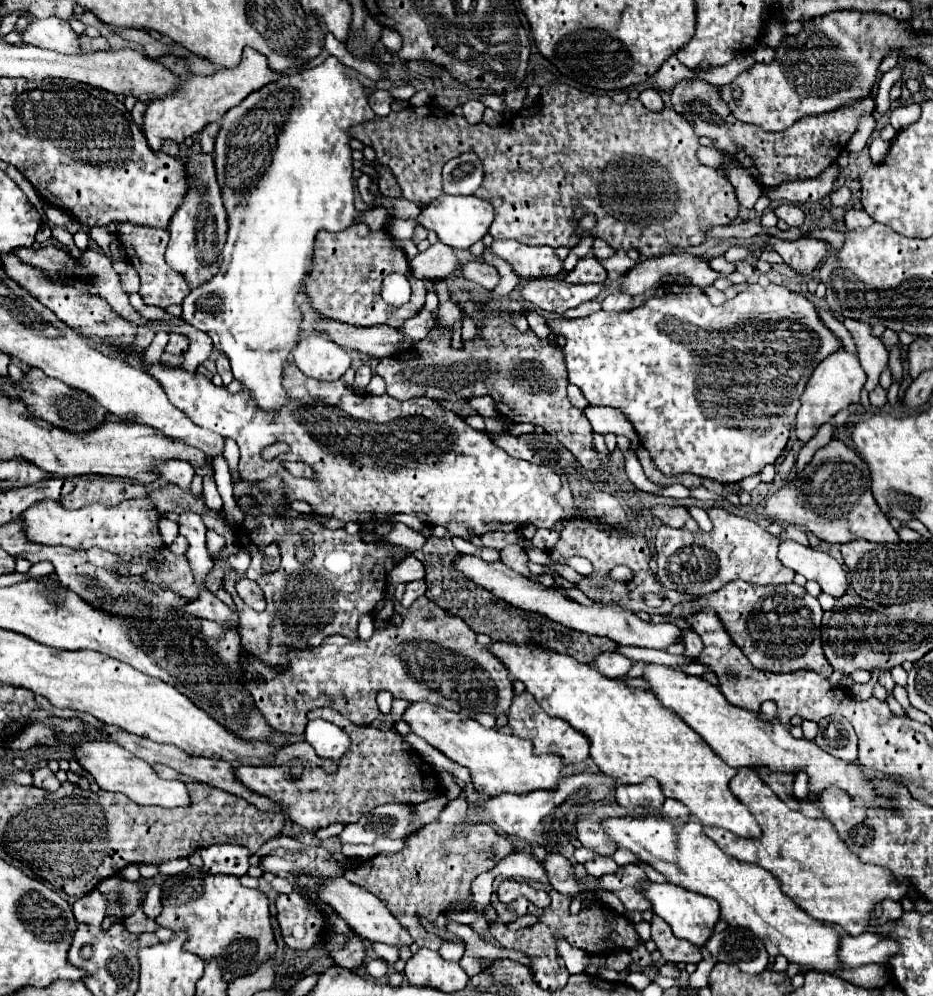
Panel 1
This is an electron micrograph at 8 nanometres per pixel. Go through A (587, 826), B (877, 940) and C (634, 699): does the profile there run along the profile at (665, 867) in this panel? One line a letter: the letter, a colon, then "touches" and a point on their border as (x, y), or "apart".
A: touches (605, 831)
B: touches (838, 954)
C: touches (698, 819)

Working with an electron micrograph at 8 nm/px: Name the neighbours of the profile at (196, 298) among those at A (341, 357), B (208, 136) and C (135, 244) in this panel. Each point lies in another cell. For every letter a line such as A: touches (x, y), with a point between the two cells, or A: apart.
A: touches (294, 348)
B: touches (215, 137)
C: touches (186, 296)

